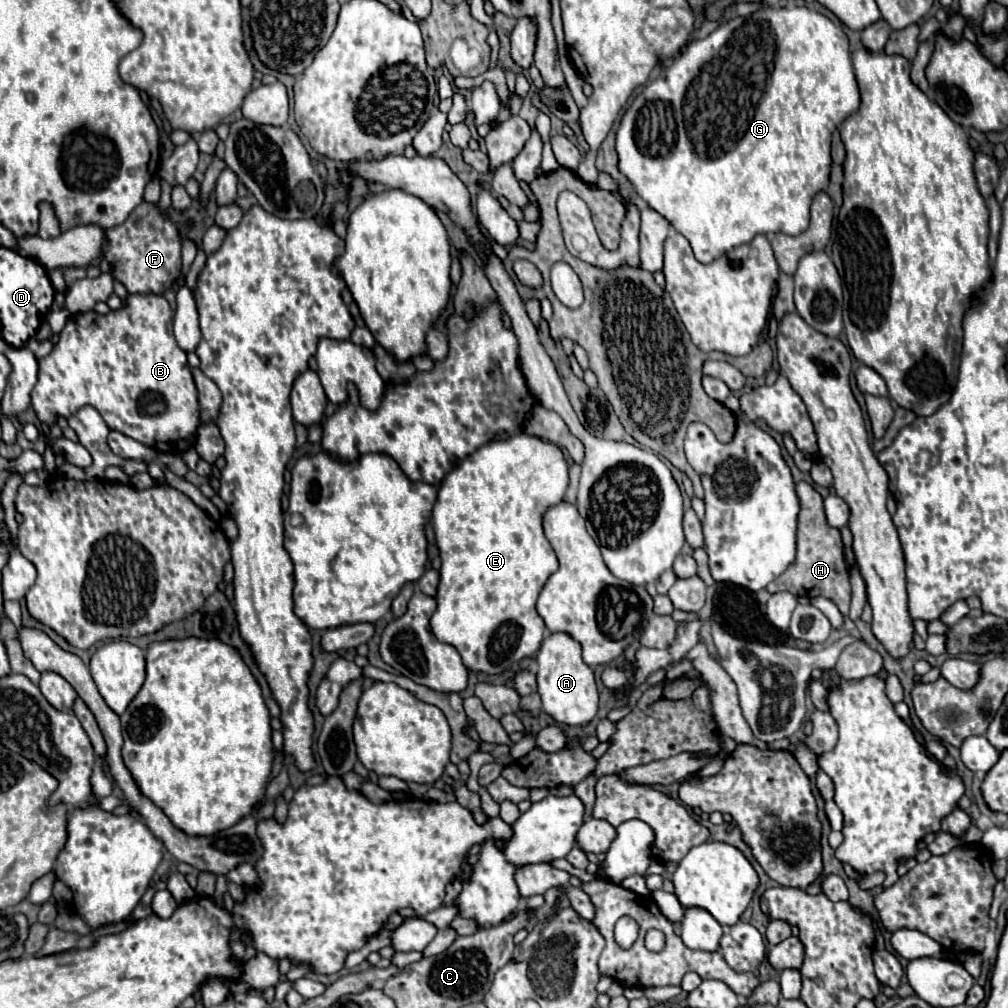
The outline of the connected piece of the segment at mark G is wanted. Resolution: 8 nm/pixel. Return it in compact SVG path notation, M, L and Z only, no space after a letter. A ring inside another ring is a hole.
M767 7L755 11L747 17L735 17L721 27L717 27L709 37L691 41L687 45L685 55L675 59L669 67L661 71L661 75L643 87L625 115L621 117L617 129L617 157L619 157L619 171L631 181L635 187L635 195L643 199L653 211L661 213L675 231L679 231L691 245L695 259L699 263L711 263L719 255L749 243L759 233L785 233L785 235L799 235L807 229L809 223L809 205L817 191L825 191L829 183L831 171L831 135L837 123L847 119L847 115L859 109L859 89L853 75L851 55L849 55L849 41L841 27L829 21L825 15L811 11L807 7Z

